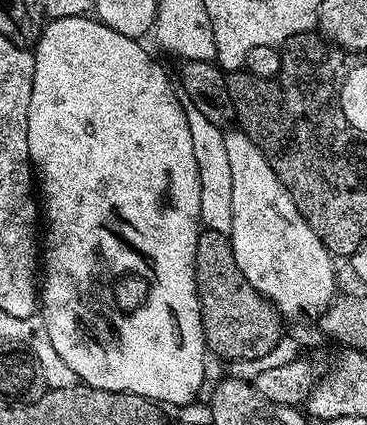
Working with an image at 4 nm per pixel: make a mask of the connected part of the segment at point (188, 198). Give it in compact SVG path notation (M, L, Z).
M69 16L68 18L52 18L44 25L43 34L33 47L35 55L35 71L33 72L33 96L29 100L29 156L31 165L37 171L37 182L41 187L41 198L45 203L45 226L47 222L47 243L41 246L41 317L49 340L53 340L53 348L57 348L57 356L73 368L76 379L82 385L93 388L105 388L106 390L130 390L137 396L153 398L155 402L166 404L168 407L182 408L186 404L196 401L196 394L191 390L199 390L203 384L199 381L199 374L207 370L207 362L199 358L199 346L201 350L201 323L199 320L199 295L193 292L193 248L197 244L201 233L199 221L199 177L197 176L197 160L191 158L191 137L189 128L183 121L183 102L177 100L171 94L167 94L167 74L159 70L155 62L137 44L136 39L121 38L117 32L106 29L102 22L91 16Z

